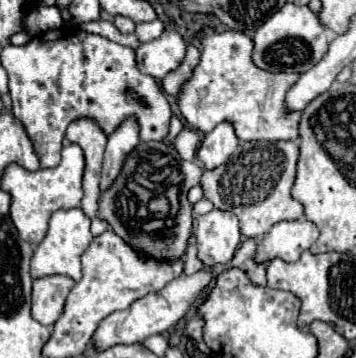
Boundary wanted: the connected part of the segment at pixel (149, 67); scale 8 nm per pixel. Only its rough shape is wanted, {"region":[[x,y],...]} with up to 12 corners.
{"region":[[177,31],[137,49],[141,73],[161,81],[185,59]]}

